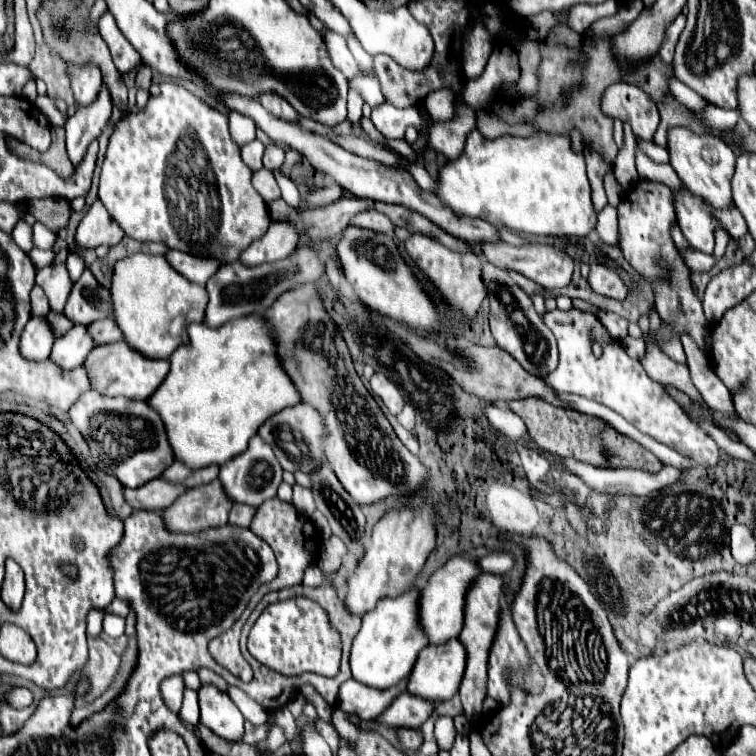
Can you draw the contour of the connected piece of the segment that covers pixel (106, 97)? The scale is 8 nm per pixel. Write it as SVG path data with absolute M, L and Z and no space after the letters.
M103 83L99 89L99 95L95 97L95 103L87 107L79 107L73 117L65 123L65 135L67 135L67 153L73 165L79 165L87 145L99 137L101 129L107 125L107 119L111 117L111 95L107 91L107 85Z

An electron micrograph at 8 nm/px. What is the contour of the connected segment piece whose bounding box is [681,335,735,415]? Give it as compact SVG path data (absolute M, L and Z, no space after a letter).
M683 335L681 337L681 343L683 343L683 349L685 349L685 355L687 355L687 367L691 371L691 379L693 379L693 385L697 387L697 391L701 393L703 401L713 407L713 409L719 409L723 415L725 413L735 413L733 409L733 403L729 399L729 389L717 379L711 363L705 359L705 355L701 355L697 351L697 345L693 345L695 341L689 339L689 335Z

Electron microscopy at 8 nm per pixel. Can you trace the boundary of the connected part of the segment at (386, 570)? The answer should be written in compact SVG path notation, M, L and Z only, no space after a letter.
M421 505L413 511L407 507L393 509L377 521L361 563L347 579L345 605L351 613L363 615L367 611L373 611L379 599L397 597L415 583L415 577L421 573L427 555L435 549L435 523L437 515L435 509L429 505Z

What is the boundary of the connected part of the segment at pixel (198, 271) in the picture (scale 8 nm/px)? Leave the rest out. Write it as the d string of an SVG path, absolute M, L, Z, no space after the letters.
M167 251L165 257L181 275L197 285L205 285L207 279L219 269L215 259L199 259L197 255L187 255L185 251Z

